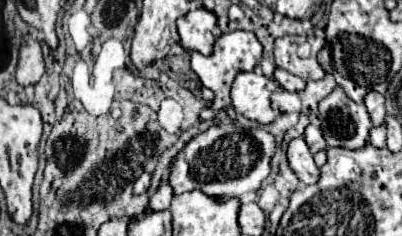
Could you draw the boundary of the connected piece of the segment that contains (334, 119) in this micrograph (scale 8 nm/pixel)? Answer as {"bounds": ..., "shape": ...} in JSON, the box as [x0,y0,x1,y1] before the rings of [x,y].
{"bounds":[318,87,372,149],"shape":[[[336,87],[318,105],[318,119],[328,147],[360,149],[368,143],[372,129],[364,103],[354,103],[342,87]]]}

